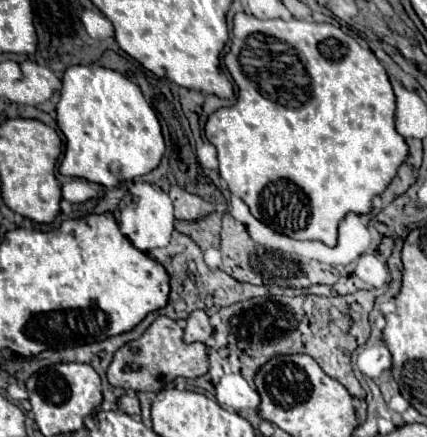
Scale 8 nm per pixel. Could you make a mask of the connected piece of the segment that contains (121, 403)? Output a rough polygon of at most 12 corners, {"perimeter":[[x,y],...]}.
{"perimeter":[[136,397],[118,399],[118,409],[128,415],[140,415]]}

